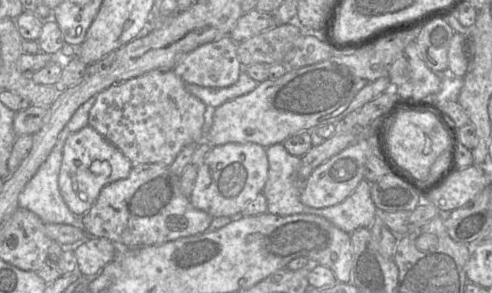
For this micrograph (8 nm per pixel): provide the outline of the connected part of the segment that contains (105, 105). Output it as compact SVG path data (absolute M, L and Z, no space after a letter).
M152 70L98 93L89 111L89 125L118 148L133 167L145 163L170 166L183 147L204 141L204 122L208 109L205 103L187 90L184 81L173 70Z

